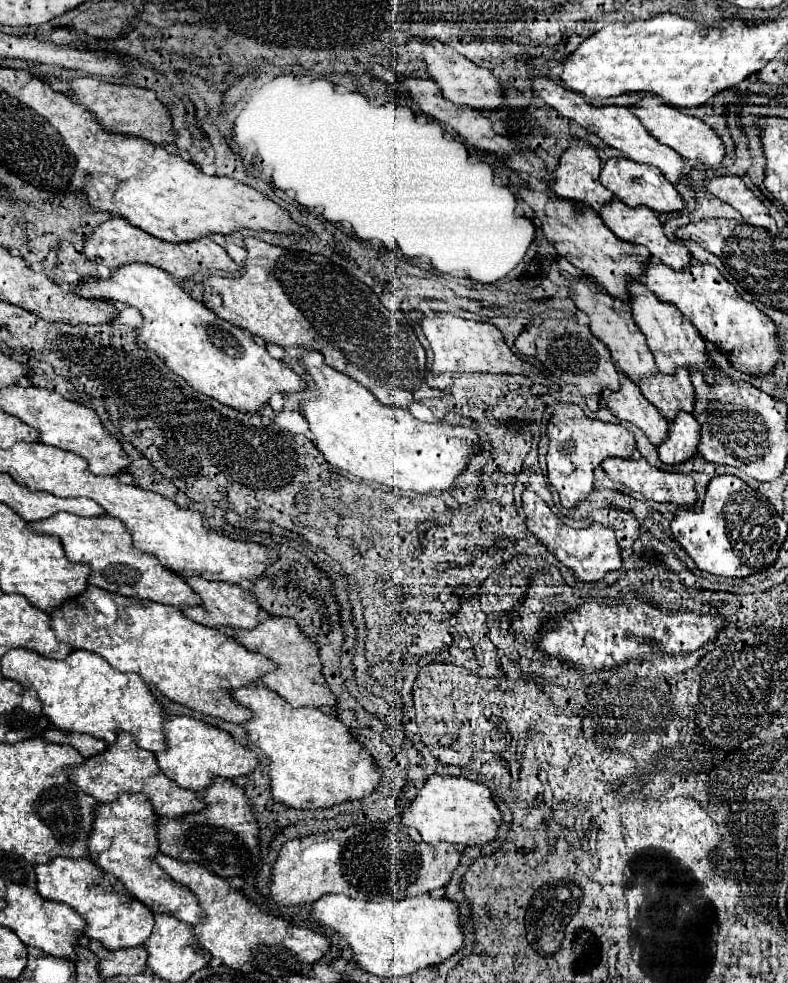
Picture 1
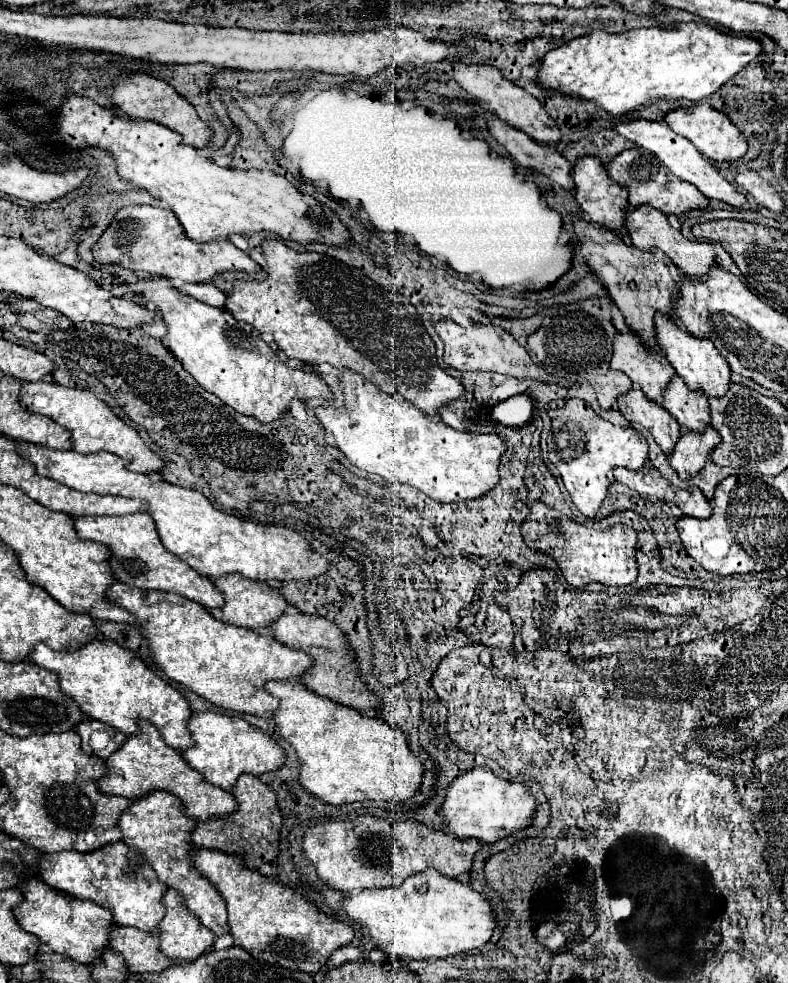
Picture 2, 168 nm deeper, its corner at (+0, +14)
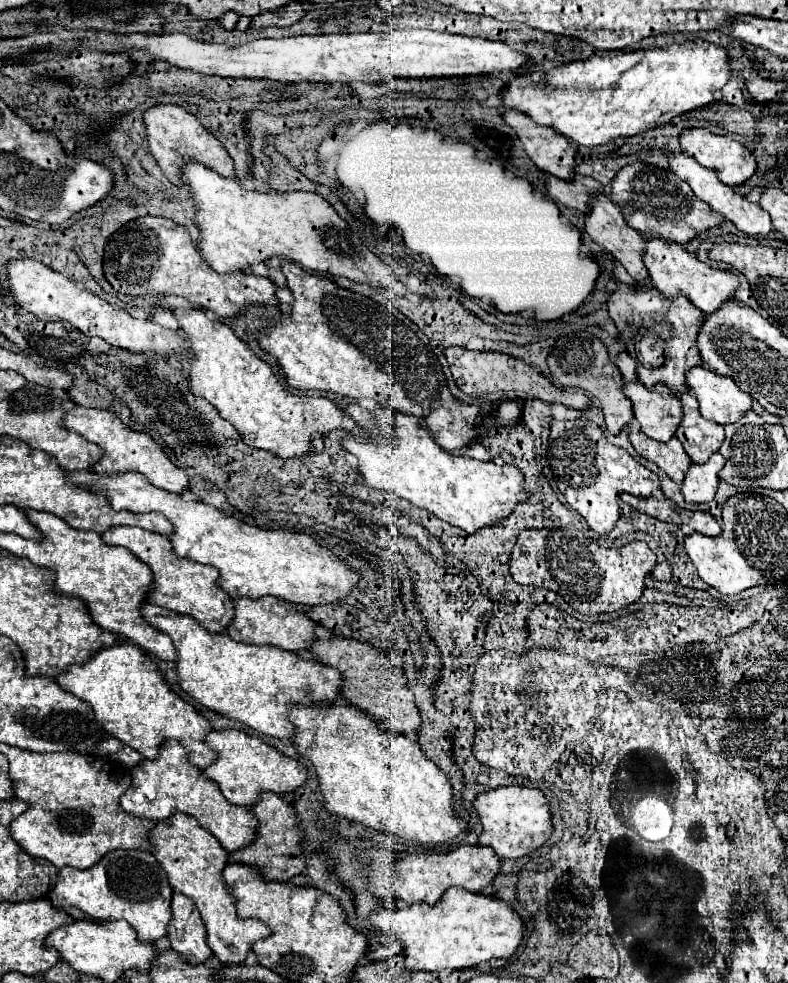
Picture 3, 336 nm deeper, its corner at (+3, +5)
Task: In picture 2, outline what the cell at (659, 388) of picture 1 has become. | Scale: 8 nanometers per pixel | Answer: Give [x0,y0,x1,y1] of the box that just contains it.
[661,376,711,434]

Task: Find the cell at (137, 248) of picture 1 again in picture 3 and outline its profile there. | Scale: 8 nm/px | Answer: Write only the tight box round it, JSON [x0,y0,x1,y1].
[104,217,278,317]

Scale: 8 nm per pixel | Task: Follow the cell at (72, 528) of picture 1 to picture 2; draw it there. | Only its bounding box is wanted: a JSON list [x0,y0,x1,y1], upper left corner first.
[75,512,225,608]

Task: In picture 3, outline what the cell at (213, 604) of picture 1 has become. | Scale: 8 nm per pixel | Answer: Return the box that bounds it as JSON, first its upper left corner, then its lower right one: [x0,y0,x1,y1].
[226,597,314,651]

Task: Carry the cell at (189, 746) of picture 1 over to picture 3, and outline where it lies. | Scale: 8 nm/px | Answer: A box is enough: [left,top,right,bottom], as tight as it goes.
[202,729,306,807]

